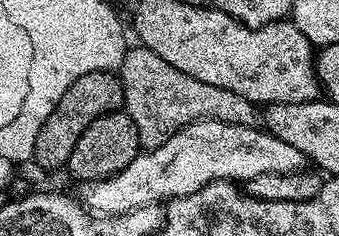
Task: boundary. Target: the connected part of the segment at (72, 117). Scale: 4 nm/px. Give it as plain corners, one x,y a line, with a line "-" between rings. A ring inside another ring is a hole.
112,72
88,73
75,83
71,83
69,90
59,99
55,111
47,115
47,119
41,125
39,135
35,139
35,147
32,158
47,170
64,170
69,163
71,151
75,151
75,143
79,143
79,135
108,113
118,112
121,105
127,101
127,89
121,86
121,81

